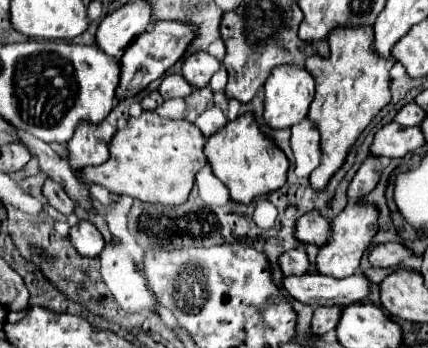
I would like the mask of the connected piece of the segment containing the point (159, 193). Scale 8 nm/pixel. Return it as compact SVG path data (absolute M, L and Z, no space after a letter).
M143 111L141 117L129 119L123 129L115 133L109 143L111 157L97 167L85 167L81 179L85 183L97 183L111 193L129 195L145 203L181 205L187 201L197 173L207 165L203 147L207 137L197 131L197 125L181 119L165 119L155 111Z

